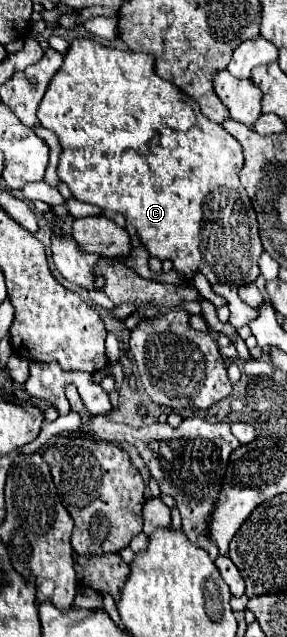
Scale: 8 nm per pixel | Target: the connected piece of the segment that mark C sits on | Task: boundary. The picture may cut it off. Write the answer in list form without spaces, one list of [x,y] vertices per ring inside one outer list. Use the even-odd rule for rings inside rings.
[[[75,39],[71,43],[67,55],[63,57],[61,69],[49,83],[49,89],[39,105],[39,111],[37,111],[41,125],[59,137],[59,143],[63,149],[59,167],[57,167],[57,175],[71,189],[75,199],[79,199],[83,203],[97,205],[101,209],[111,209],[111,211],[121,213],[125,217],[125,221],[137,229],[137,233],[139,233],[137,237],[139,237],[141,245],[147,249],[147,253],[161,261],[169,259],[173,263],[173,271],[183,275],[183,279],[193,281],[195,273],[201,273],[207,277],[207,281],[211,285],[215,285],[215,283],[225,283],[225,285],[233,285],[233,287],[251,285],[259,277],[259,257],[263,253],[263,245],[259,239],[259,225],[257,225],[255,209],[249,201],[247,191],[239,183],[239,171],[243,169],[243,151],[239,147],[239,141],[233,139],[219,123],[211,123],[207,117],[203,117],[199,111],[199,105],[189,95],[185,95],[179,87],[175,87],[175,83],[161,79],[153,71],[153,63],[155,63],[153,55],[119,51],[113,47],[105,47],[93,39]]]

